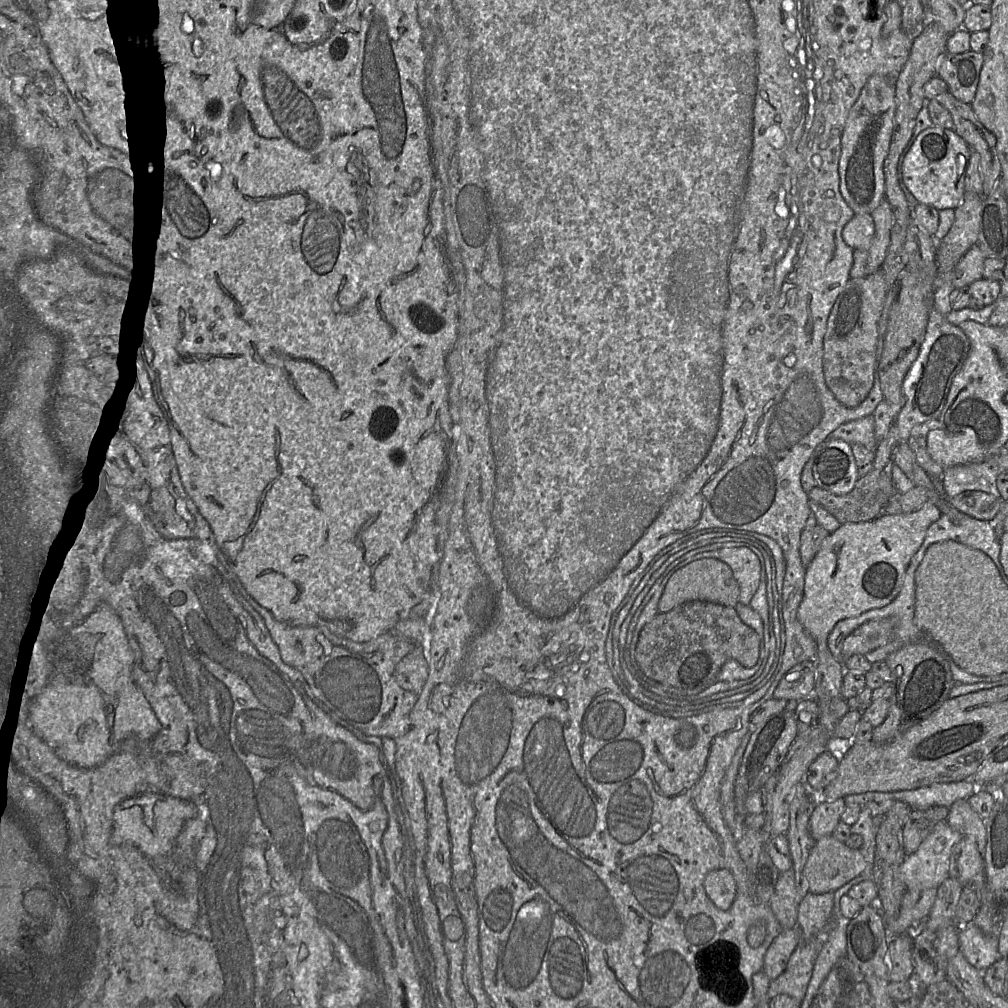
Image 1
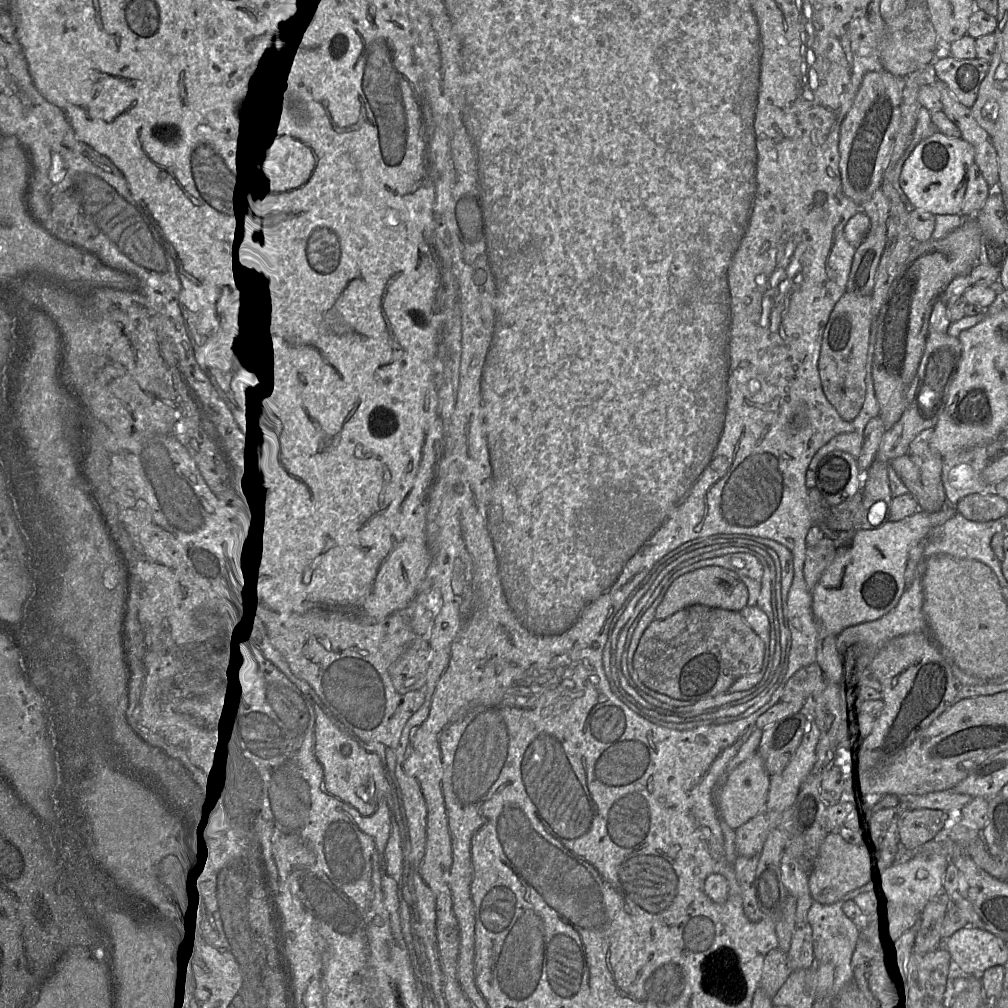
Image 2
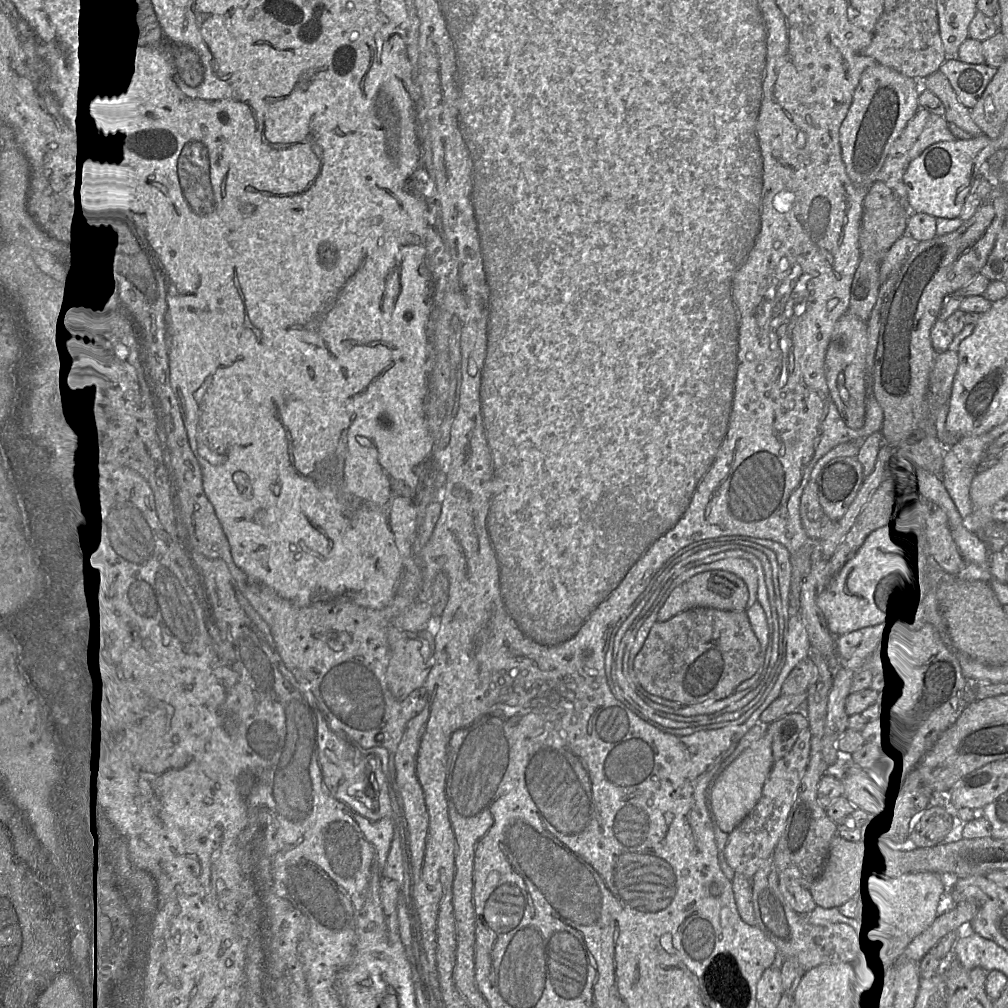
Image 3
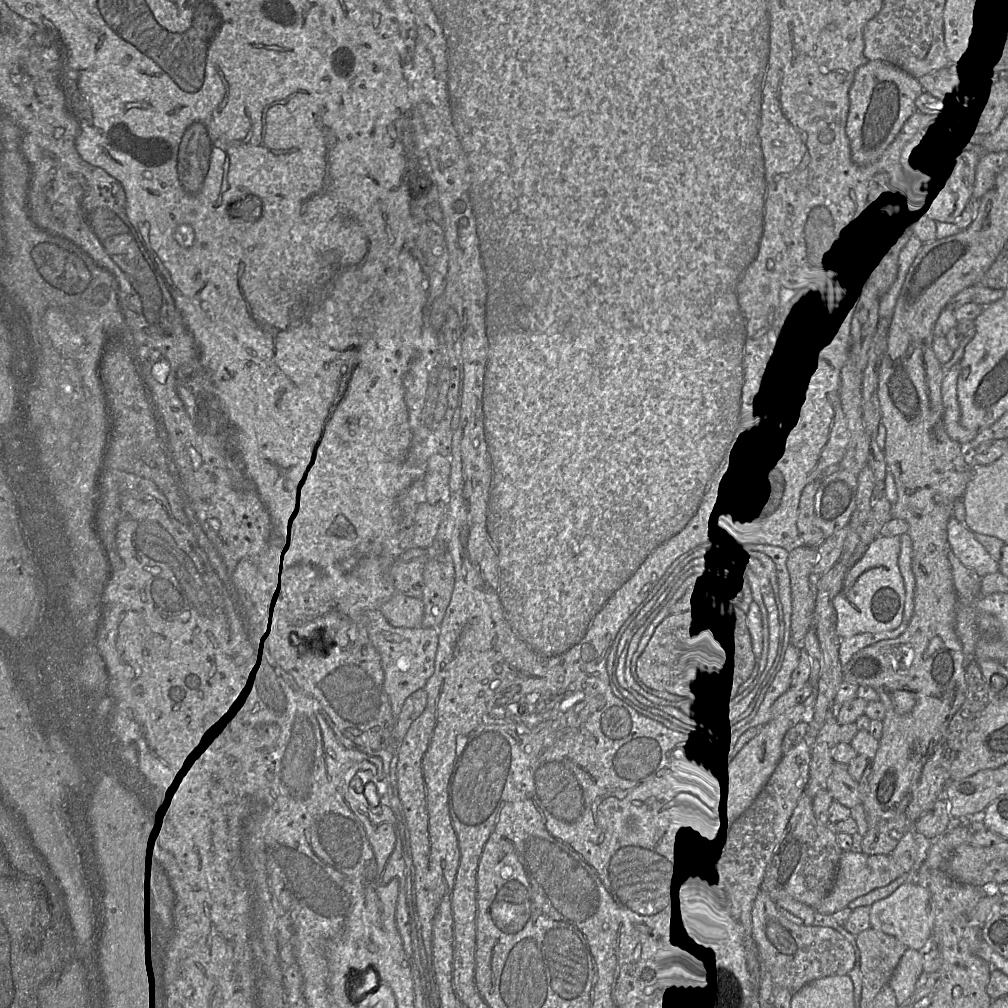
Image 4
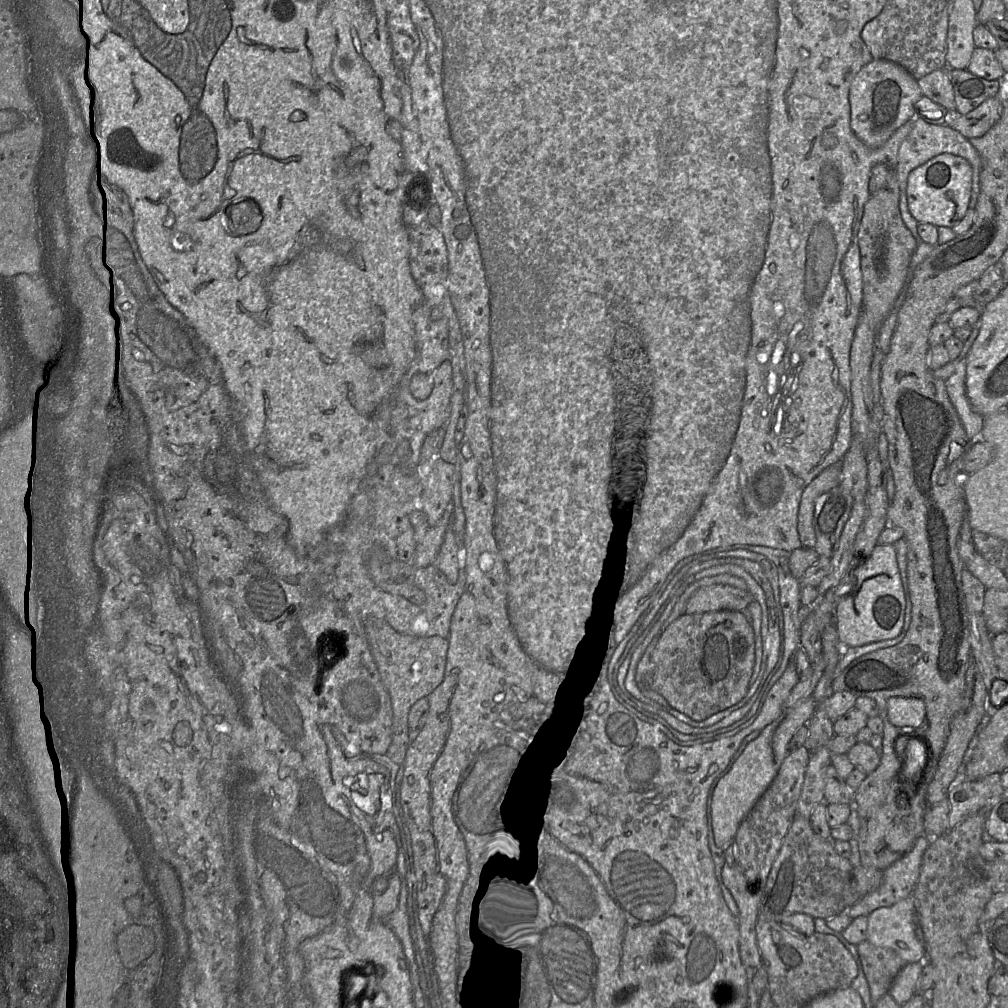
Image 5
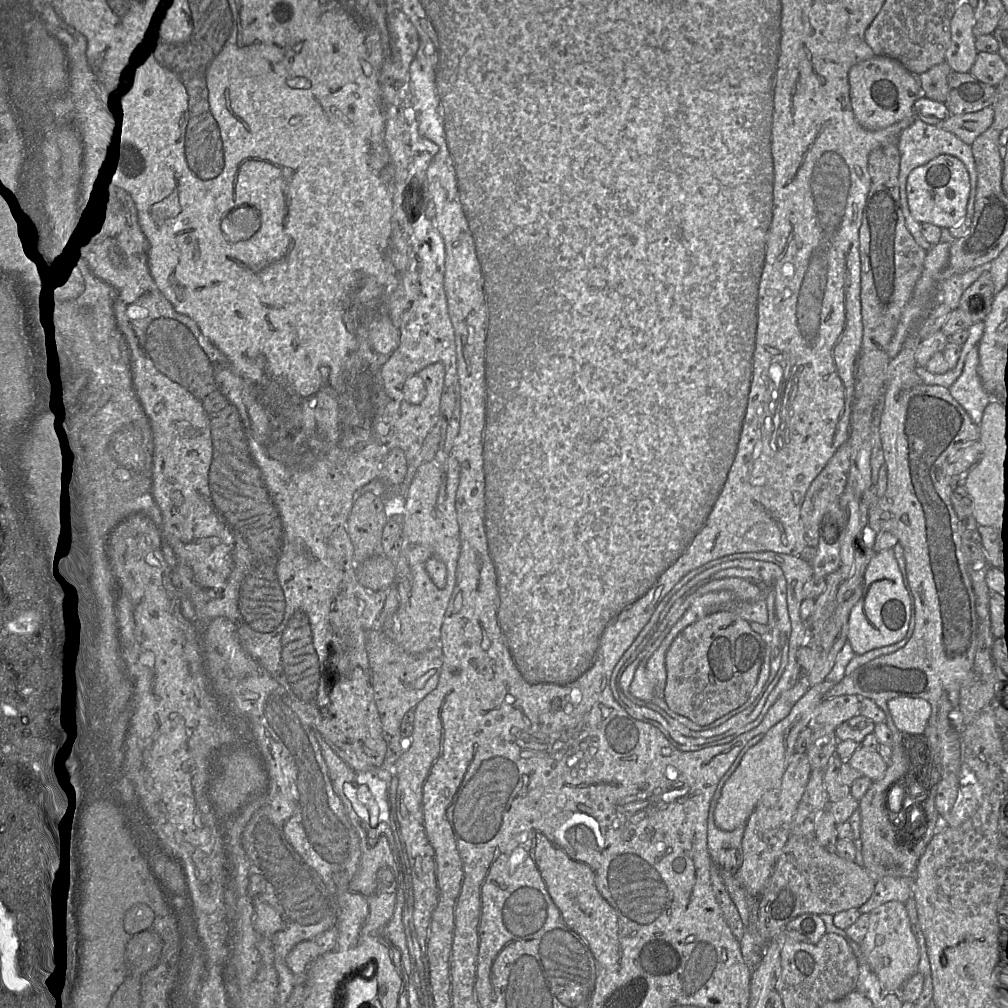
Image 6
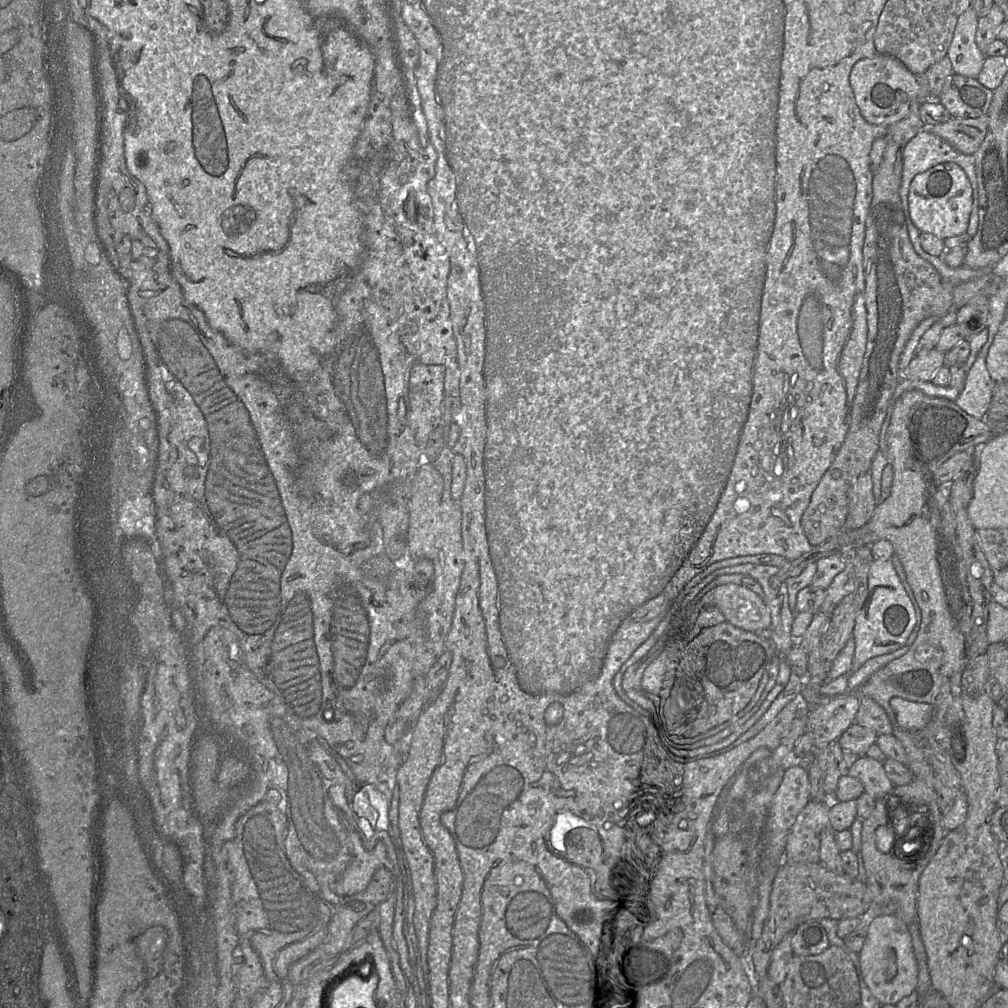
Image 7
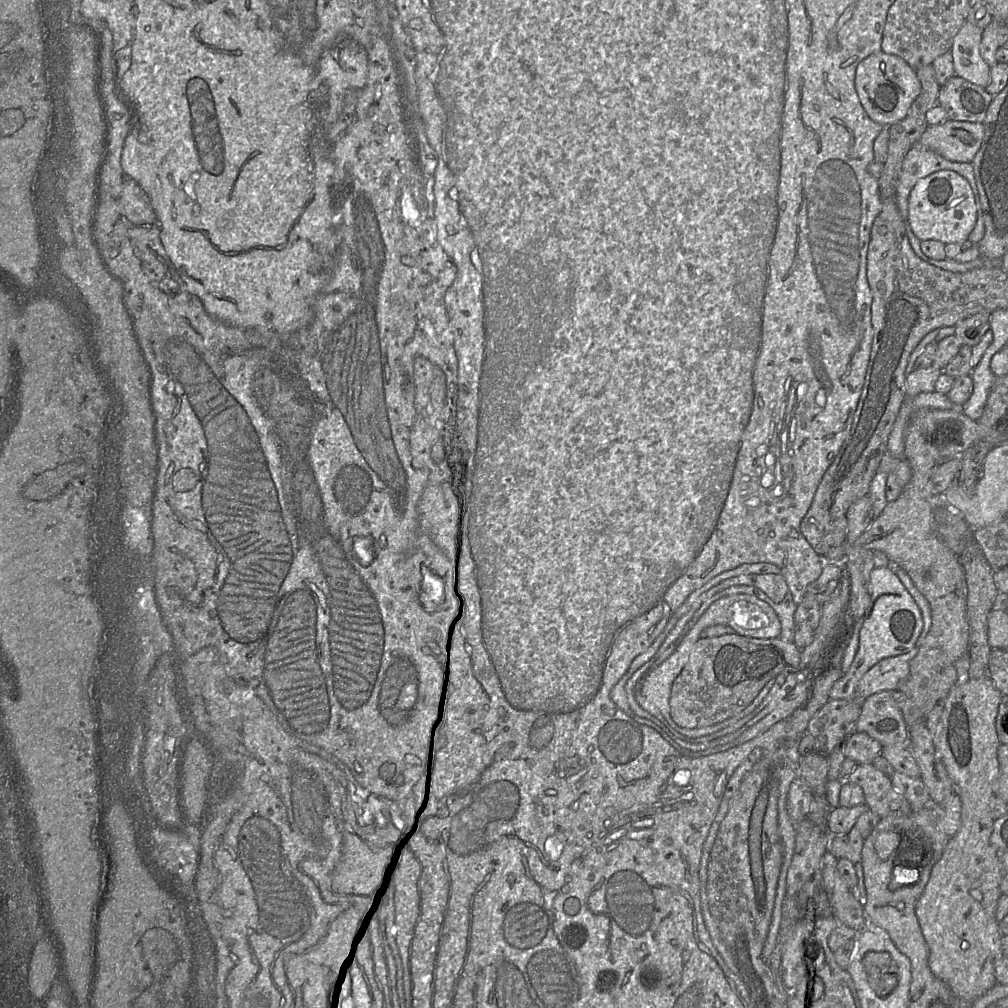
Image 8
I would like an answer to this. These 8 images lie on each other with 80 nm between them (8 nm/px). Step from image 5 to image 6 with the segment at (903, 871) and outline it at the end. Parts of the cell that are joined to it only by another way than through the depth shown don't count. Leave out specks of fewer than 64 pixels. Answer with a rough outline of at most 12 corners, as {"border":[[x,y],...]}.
{"border":[[885,877],[857,911],[868,914],[886,903],[905,902],[913,878]]}

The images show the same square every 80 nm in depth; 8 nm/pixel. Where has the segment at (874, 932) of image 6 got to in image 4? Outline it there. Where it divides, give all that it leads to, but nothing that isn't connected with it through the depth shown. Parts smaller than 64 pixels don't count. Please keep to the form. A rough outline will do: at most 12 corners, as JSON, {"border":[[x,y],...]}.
{"border":[[915,881],[870,906],[870,927],[925,952],[928,890]]}

